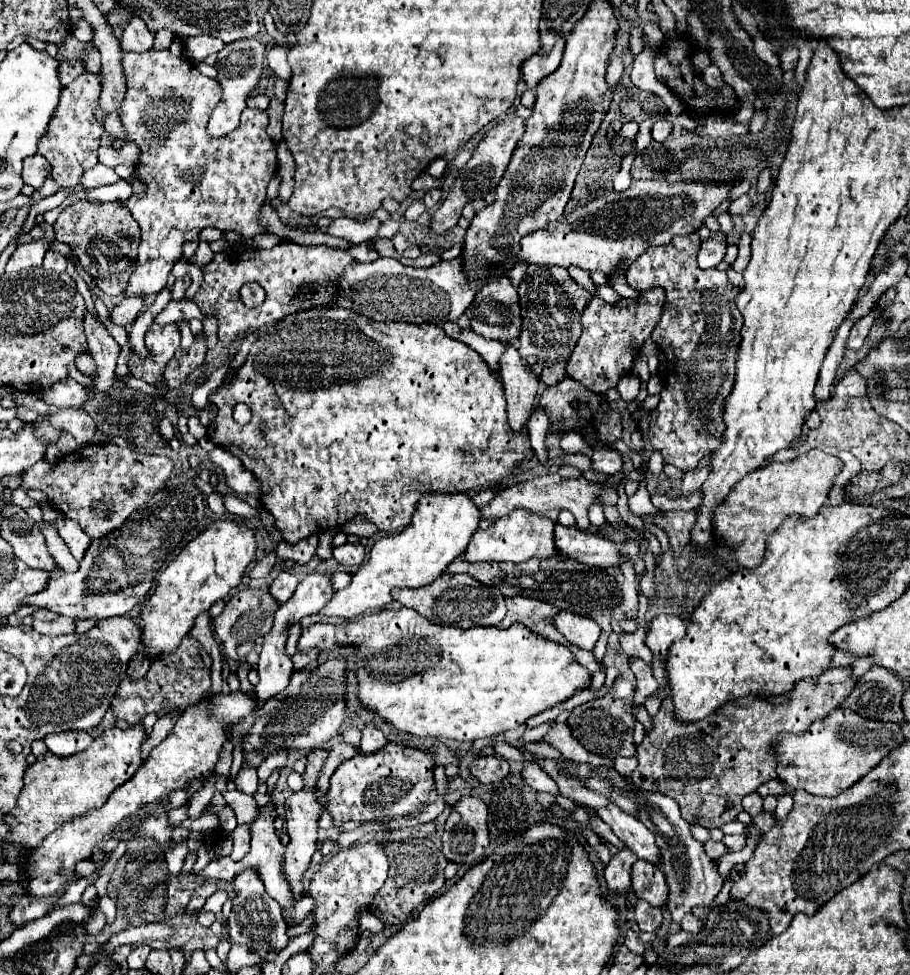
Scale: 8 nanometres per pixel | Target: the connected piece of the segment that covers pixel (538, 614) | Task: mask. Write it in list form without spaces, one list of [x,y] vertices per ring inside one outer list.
[[[522,595],[516,597],[506,597],[506,605],[508,605],[508,621],[518,621],[522,625],[526,625],[528,629],[536,629],[536,633],[542,633],[548,639],[554,639],[558,643],[568,643],[552,625],[550,615],[558,613],[558,609],[554,609],[554,605],[542,603],[538,599],[528,599]]]

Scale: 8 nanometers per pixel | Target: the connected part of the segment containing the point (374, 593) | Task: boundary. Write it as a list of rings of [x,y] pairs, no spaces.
[[[462,493],[422,497],[410,525],[400,533],[378,539],[370,549],[368,561],[364,561],[352,575],[352,583],[346,589],[336,591],[320,615],[356,619],[366,611],[382,611],[388,603],[392,603],[394,599],[390,597],[390,591],[394,587],[430,585],[454,559],[466,551],[472,533],[478,529],[478,521],[480,509]]]

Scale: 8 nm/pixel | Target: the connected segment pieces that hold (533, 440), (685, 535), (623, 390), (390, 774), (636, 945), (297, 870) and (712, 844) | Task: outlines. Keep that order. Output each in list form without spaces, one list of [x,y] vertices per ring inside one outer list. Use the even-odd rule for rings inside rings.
[[[536,405],[532,409],[532,415],[530,415],[530,421],[528,421],[528,433],[530,433],[530,445],[534,447],[536,451],[536,457],[540,459],[540,463],[546,461],[546,447],[544,447],[544,439],[546,439],[546,433],[548,433],[548,427],[550,427],[550,419],[546,415],[546,409],[542,405]]]
[[[694,509],[692,511],[668,511],[668,513],[664,513],[664,517],[656,517],[654,521],[668,533],[674,557],[678,557],[680,551],[690,541],[690,529],[696,521]]]
[[[626,375],[620,379],[616,389],[624,401],[634,401],[638,397],[638,391],[640,391],[640,381],[634,375]]]
[[[388,741],[376,753],[358,753],[344,761],[330,777],[330,789],[326,793],[326,809],[332,815],[336,827],[346,821],[386,821],[392,817],[414,815],[434,785],[436,753],[406,747]]]
[[[628,931],[628,937],[626,937],[626,941],[624,941],[624,945],[630,949],[630,951],[634,951],[634,953],[644,953],[644,943],[638,939],[638,935],[634,933],[634,931]]]
[[[314,749],[310,755],[308,755],[308,765],[306,765],[306,771],[302,775],[302,781],[304,781],[304,789],[300,791],[294,791],[284,809],[286,809],[286,833],[290,837],[290,843],[286,845],[286,859],[284,859],[284,873],[292,885],[292,893],[296,895],[296,899],[302,897],[302,873],[308,869],[310,865],[310,859],[316,851],[316,835],[318,835],[318,819],[322,815],[322,803],[318,801],[318,795],[316,795],[316,789],[318,789],[318,777],[320,777],[320,771],[324,767],[328,759],[328,751],[326,749]]]
[[[708,841],[706,843],[706,853],[712,857],[712,859],[720,859],[720,857],[724,857],[726,853],[728,853],[728,849],[726,849],[726,845],[720,841],[720,843],[716,843],[716,841]]]

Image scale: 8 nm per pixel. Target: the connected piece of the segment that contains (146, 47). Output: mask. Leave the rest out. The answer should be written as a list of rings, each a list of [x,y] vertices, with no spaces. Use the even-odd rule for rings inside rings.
[[[134,17],[124,29],[120,45],[122,45],[122,51],[134,51],[134,53],[150,51],[154,45],[154,33],[148,31],[146,23],[140,17]]]

